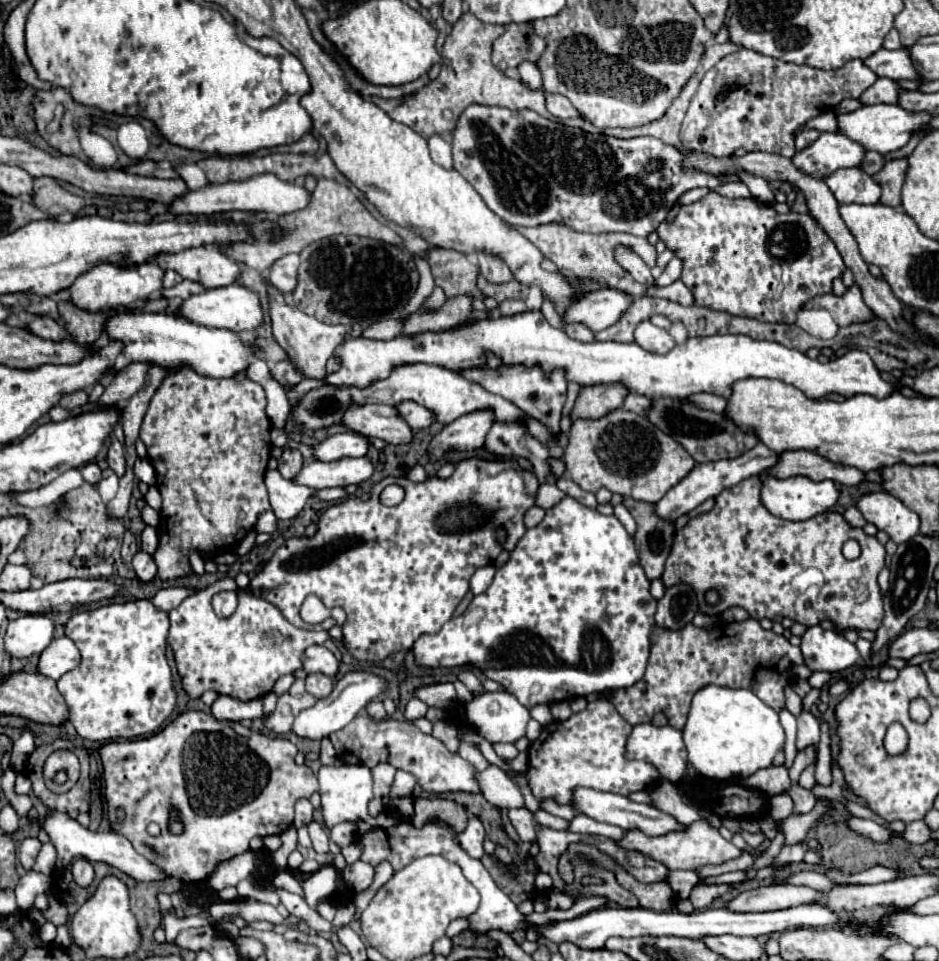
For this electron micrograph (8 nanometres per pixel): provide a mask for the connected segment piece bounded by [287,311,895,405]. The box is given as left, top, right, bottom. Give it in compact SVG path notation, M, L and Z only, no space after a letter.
M525 311L519 315L499 315L475 319L463 323L463 327L449 327L443 331L421 331L415 335L397 335L389 341L375 341L365 337L347 339L335 347L333 357L339 359L339 371L327 374L323 380L304 379L288 394L292 405L301 401L312 389L323 384L353 385L369 387L371 383L385 379L395 367L411 363L429 363L453 371L465 371L483 367L489 355L497 355L505 365L523 365L523 367L543 367L543 371L563 369L567 371L567 381L575 381L581 387L591 385L609 385L621 383L631 393L645 397L673 397L685 399L693 393L715 393L721 397L731 395L731 385L747 377L765 377L779 379L787 385L797 387L809 399L819 399L829 393L839 393L843 397L853 395L871 395L875 399L885 399L895 393L893 383L885 381L875 367L867 351L847 351L843 357L819 363L809 359L805 353L789 349L771 341L757 341L747 335L711 335L711 337L693 337L681 345L675 345L673 351L665 355L655 355L641 349L637 343L615 343L615 341L593 341L581 343L565 335L563 329L553 329L541 311Z

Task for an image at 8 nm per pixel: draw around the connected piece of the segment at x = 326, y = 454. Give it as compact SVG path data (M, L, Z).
M343 431L337 435L327 437L325 441L317 445L297 445L305 459L317 459L317 461L339 461L345 457L363 457L369 447L369 439L363 435L357 435L353 431Z

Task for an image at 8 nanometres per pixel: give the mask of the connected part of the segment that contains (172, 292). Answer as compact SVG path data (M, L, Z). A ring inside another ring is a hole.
M185 279L185 281L181 281L179 285L175 285L175 287L171 287L171 289L163 289L163 297L181 297L181 299L187 299L187 297L191 297L191 295L195 295L195 293L201 293L201 291L205 291L205 287L199 287L199 283L191 283L189 279Z

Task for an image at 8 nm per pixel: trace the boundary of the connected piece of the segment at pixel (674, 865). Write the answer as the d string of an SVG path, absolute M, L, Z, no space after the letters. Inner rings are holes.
M705 819L691 823L685 831L669 833L663 837L647 837L641 831L633 829L633 831L625 833L625 837L619 841L619 845L625 849L641 851L641 853L653 857L655 861L663 863L667 869L691 869L691 871L695 871L701 865L719 865L719 863L725 863L725 861L741 855L741 851L733 843L723 839L719 829L709 825L709 821L705 821Z

